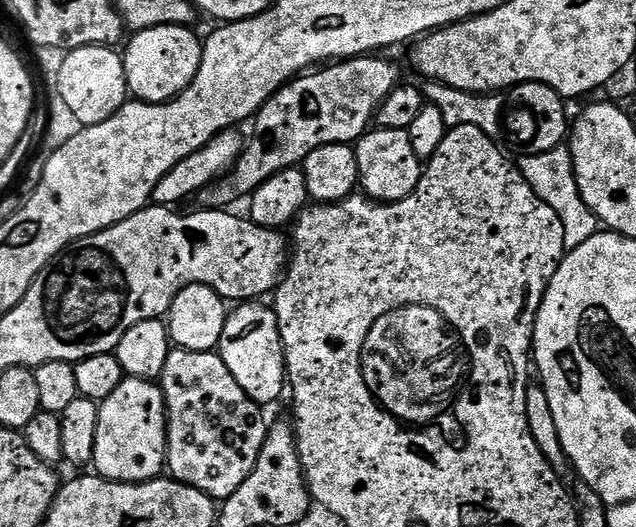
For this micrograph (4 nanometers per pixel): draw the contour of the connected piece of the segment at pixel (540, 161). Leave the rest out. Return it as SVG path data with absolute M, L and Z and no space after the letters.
M561 146L545 152L529 151L527 155L518 160L520 173L526 178L526 182L530 182L534 194L538 194L538 198L542 198L542 202L546 202L546 206L550 206L550 210L554 210L558 218L562 218L565 249L571 250L582 246L586 238L598 231L598 221L578 190L571 151Z

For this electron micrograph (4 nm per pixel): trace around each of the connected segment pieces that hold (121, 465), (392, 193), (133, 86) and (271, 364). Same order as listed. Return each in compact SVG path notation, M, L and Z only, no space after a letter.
M125 377L118 389L99 405L92 463L95 473L124 483L157 479L165 469L168 451L167 404L159 383Z
M373 127L356 141L354 147L358 158L359 187L368 199L393 204L415 194L422 175L422 160L411 145L407 128L390 130Z
M154 26L135 33L132 41L127 41L128 49L123 49L122 55L128 91L135 99L143 100L145 104L164 104L182 94L182 90L194 82L204 46L201 37L196 37L192 31L191 27Z
M244 302L233 307L226 318L226 326L222 330L219 354L222 362L226 362L226 370L234 374L238 386L246 390L246 394L256 404L267 406L286 392L286 369L284 367L284 343L278 330L278 318L275 307L264 305L264 302Z

